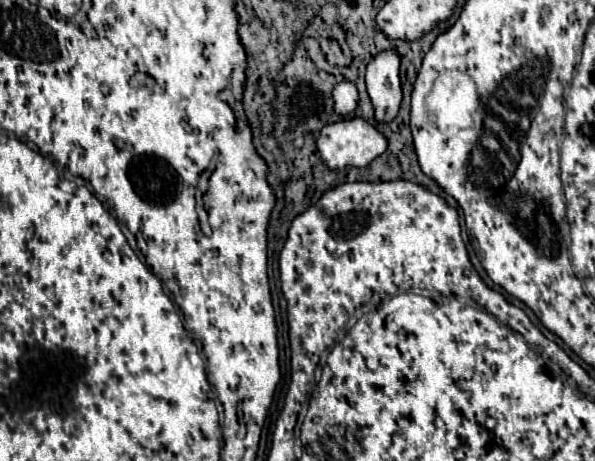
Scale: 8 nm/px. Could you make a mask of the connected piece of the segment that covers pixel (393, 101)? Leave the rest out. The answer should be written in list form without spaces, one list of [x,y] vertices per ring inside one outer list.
[[[395,51],[379,53],[367,65],[367,93],[375,109],[375,121],[389,123],[397,117],[401,105],[399,57]]]

